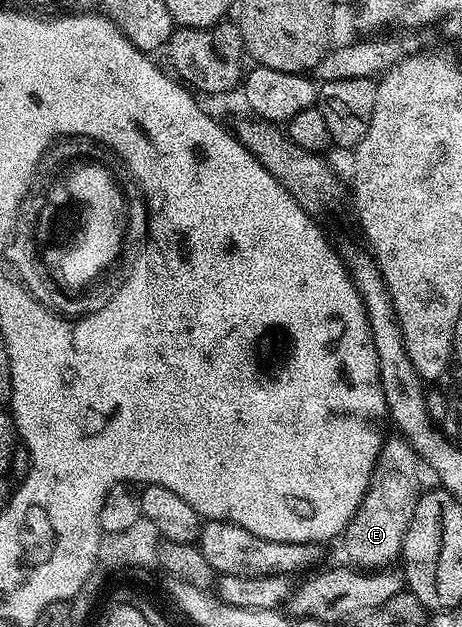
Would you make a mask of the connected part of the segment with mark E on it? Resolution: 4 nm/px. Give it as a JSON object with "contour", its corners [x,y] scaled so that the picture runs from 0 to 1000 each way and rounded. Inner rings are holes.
{"contour":[[[848,694],[833,702],[801,758],[792,789],[740,852],[745,882],[768,906],[823,911],[872,884],[883,836],[896,828],[896,809],[905,809],[913,785],[909,748],[913,737],[877,697]]]}

